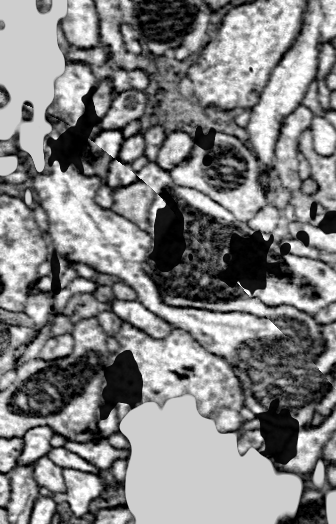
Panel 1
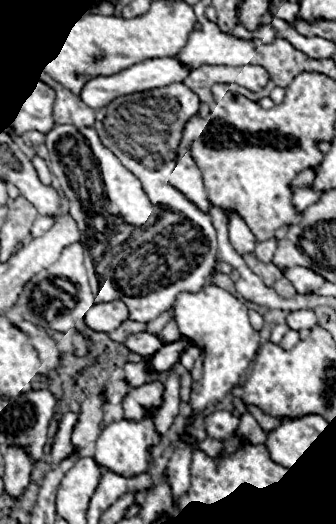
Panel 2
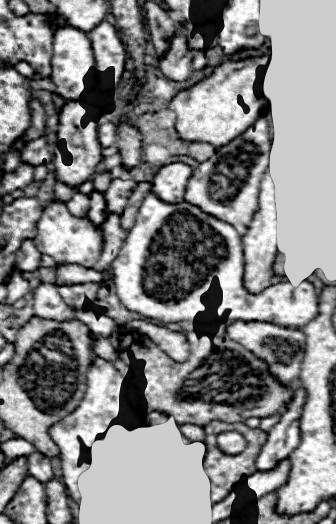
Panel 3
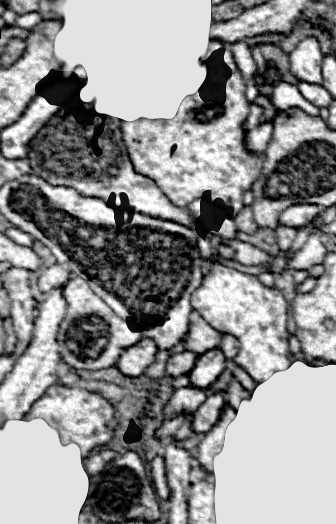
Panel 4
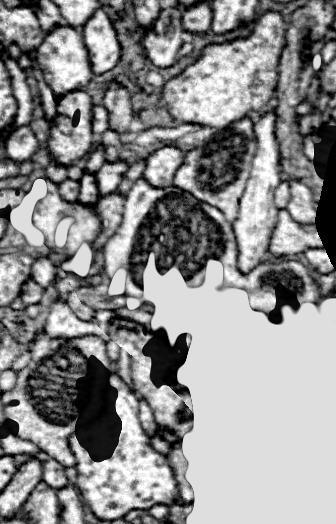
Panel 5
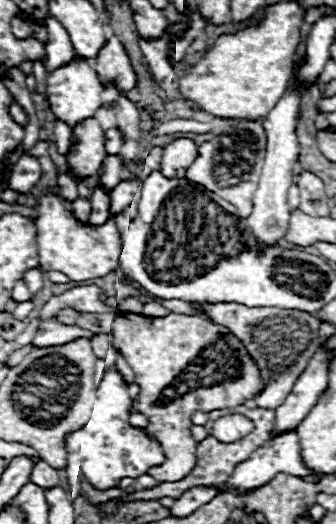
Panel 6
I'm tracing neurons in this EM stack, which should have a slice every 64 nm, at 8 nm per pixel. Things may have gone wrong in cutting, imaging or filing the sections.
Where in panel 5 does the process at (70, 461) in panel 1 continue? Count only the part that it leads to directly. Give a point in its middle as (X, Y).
(54, 474)

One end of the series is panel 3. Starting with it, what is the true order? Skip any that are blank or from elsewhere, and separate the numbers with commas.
3, 5, 6, 2, 4, 1

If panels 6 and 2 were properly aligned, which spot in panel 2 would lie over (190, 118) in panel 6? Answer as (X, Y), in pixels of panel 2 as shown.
(76, 335)

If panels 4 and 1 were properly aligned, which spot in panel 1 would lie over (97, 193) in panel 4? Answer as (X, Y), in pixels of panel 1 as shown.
(260, 326)

